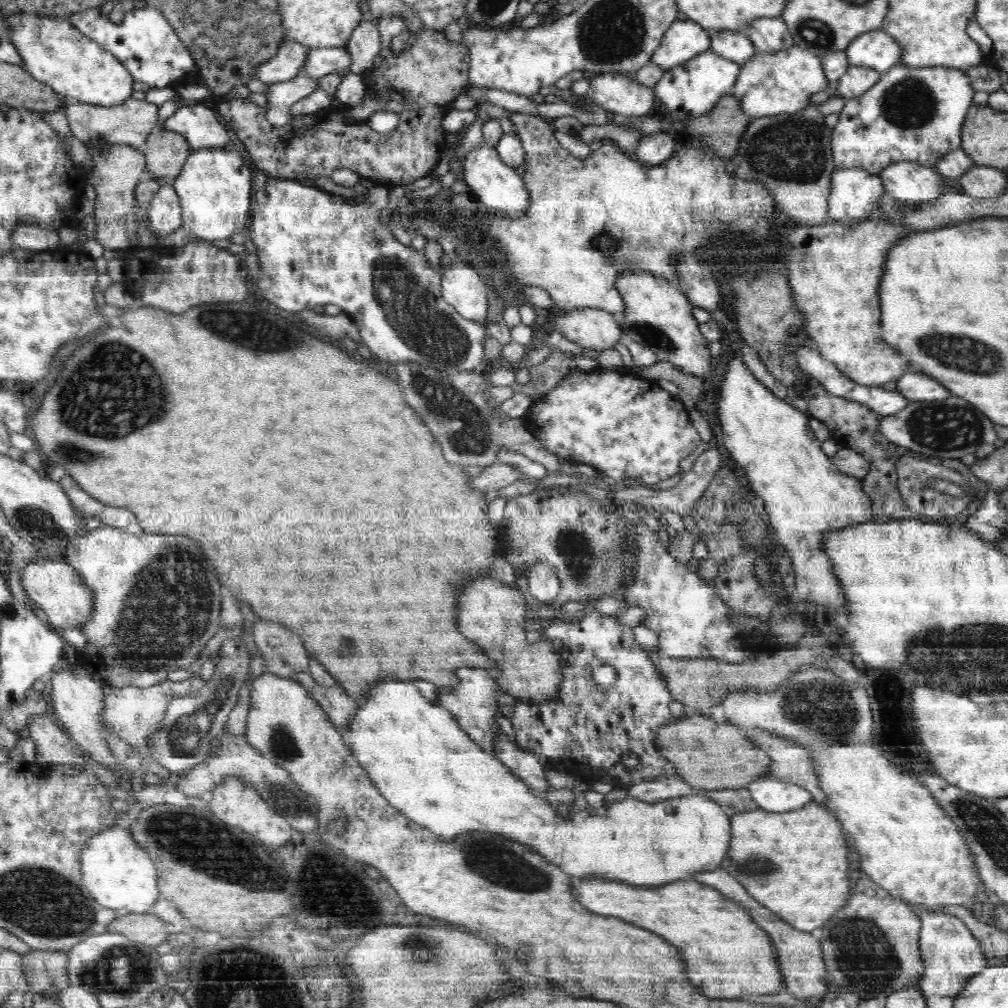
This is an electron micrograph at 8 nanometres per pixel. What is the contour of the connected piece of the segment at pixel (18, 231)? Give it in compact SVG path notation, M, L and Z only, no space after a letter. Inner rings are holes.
M18 225L13 230L12 240L15 248L34 251L58 248L59 244L56 230L38 225Z

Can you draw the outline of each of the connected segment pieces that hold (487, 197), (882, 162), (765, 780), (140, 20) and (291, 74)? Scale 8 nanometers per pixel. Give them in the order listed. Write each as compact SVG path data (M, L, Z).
M484 145L472 150L462 158L465 182L470 186L480 204L499 218L516 220L524 218L528 212L530 197L523 178L516 173L516 168L506 164L498 155L495 148Z
M900 64L894 65L892 69L882 74L880 81L875 86L872 86L867 92L864 92L861 96L846 100L837 125L831 129L832 156L836 169L859 168L876 175L880 174L881 170L885 169L886 166L896 164L900 161L917 162L922 166L934 167L940 157L945 156L945 154L949 153L952 149L961 148L961 128L965 122L966 114L969 113L970 106L973 105L974 94L973 84L970 83L970 76L966 75L965 70L946 66L920 67L903 66Z
M767 775L751 782L746 788L756 806L770 812L790 812L814 800L805 787Z
M94 7L83 10L81 13L72 13L60 17L66 22L72 23L74 27L82 31L86 38L94 39L104 50L110 51L130 72L135 81L142 82L151 88L176 87L183 82L185 84L196 82L200 78L197 63L192 53L186 48L186 45L180 40L173 26L160 10L154 7L144 7L140 9L132 8L126 11L124 19L120 24L110 19L109 15L103 14L100 7Z
M284 40L276 56L266 61L257 72L257 79L264 85L288 82L304 70L310 48L300 42Z

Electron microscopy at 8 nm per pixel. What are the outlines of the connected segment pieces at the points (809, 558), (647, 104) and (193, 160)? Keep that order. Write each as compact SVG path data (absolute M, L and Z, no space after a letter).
M732 358L729 361L724 380L717 407L722 442L732 460L735 460L735 466L746 477L749 488L765 502L769 524L772 525L771 536L782 544L790 556L796 574L796 583L790 590L791 612L802 601L822 604L824 607L842 608L846 600L840 581L832 573L830 556L826 555L824 540L830 532L873 520L872 501L862 488L862 480L842 474L837 469L831 457L822 451L822 443L810 429L810 417L772 394L763 381L756 379L743 360Z
M636 72L615 73L591 76L590 98L605 110L625 117L642 117L652 114L656 94L654 88L638 83Z
M206 148L189 154L182 170L175 176L173 187L180 199L182 224L187 232L204 242L220 239L235 239L243 234L251 222L250 196L252 196L252 172L244 160L234 151Z

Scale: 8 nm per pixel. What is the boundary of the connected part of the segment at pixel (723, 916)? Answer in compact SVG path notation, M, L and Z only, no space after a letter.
M602 878L574 880L573 894L594 914L616 916L636 926L654 930L660 938L674 942L686 958L686 976L708 998L738 998L746 994L776 994L784 978L772 938L760 930L744 908L730 902L720 890L691 881L672 881L658 890L646 890L624 881L602 882Z

